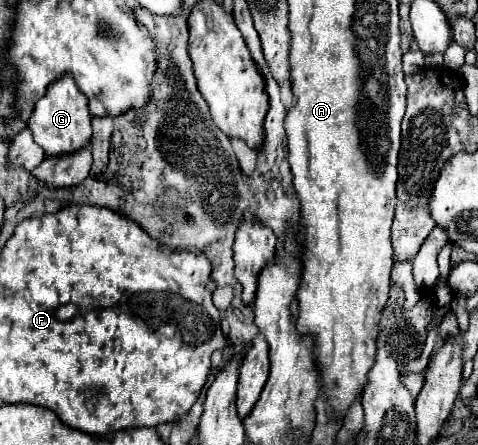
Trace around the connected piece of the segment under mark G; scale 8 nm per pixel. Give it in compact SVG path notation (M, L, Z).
M62 77L56 83L52 83L46 91L46 95L36 103L34 113L28 121L28 127L34 135L34 141L44 149L46 157L60 157L76 153L90 143L90 111L88 111L88 99L80 89L76 87L72 77Z

